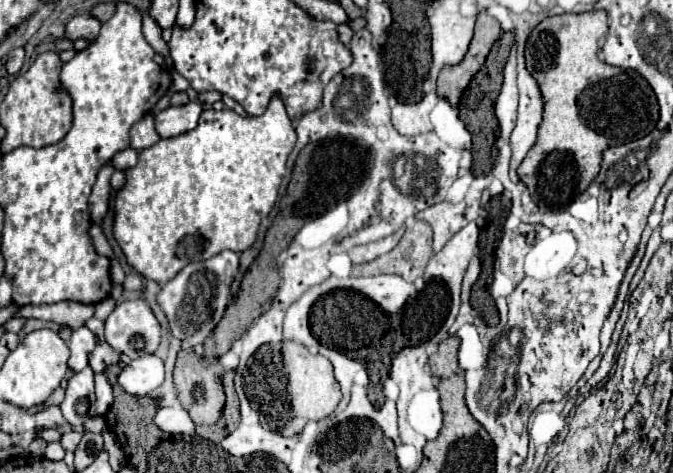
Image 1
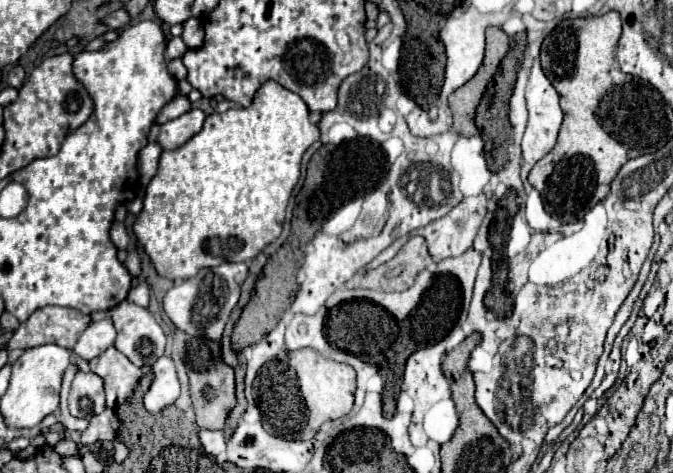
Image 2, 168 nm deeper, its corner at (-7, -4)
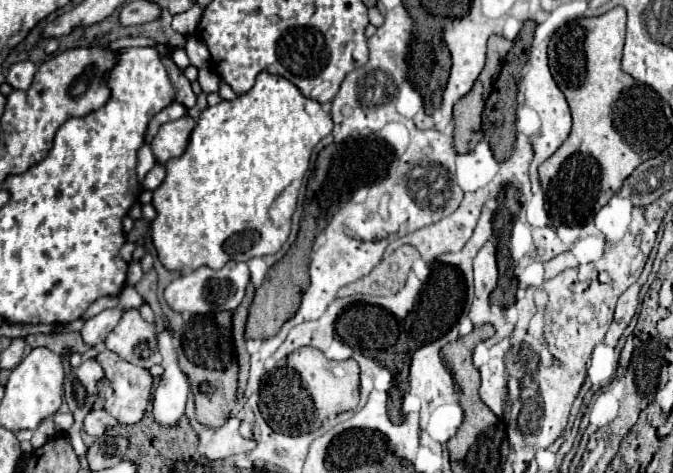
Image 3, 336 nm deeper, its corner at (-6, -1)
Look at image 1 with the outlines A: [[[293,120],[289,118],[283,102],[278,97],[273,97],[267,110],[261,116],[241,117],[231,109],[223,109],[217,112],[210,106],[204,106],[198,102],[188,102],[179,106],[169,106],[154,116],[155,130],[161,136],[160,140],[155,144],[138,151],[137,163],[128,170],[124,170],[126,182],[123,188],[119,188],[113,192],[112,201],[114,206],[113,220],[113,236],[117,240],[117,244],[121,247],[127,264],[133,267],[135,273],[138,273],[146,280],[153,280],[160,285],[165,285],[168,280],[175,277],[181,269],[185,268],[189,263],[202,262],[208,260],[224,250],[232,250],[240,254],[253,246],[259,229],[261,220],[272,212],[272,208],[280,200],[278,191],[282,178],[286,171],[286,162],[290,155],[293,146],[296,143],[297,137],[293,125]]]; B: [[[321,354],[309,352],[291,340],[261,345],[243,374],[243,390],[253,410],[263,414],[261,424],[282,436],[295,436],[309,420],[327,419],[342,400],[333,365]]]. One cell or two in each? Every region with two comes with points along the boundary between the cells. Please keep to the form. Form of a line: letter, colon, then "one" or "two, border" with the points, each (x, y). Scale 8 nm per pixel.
A: two, border (205, 106), (199, 114), (196, 126), (193, 129), (171, 137), (161, 138)
B: one

